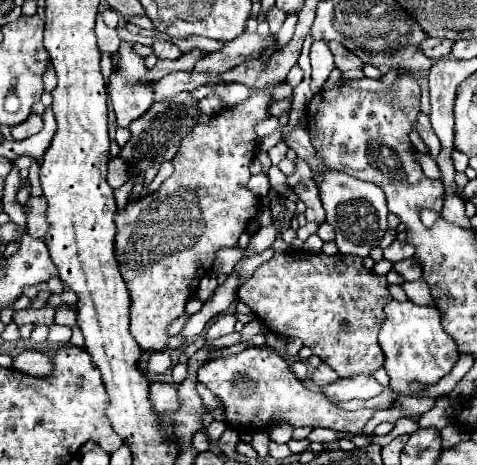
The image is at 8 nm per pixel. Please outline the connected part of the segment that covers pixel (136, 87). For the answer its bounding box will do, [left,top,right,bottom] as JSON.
[107,42,153,128]

